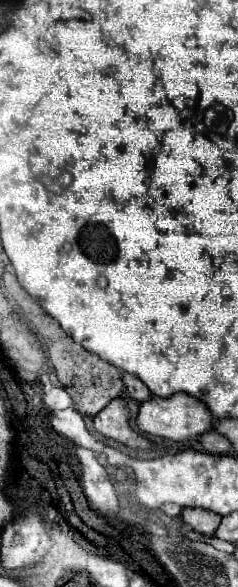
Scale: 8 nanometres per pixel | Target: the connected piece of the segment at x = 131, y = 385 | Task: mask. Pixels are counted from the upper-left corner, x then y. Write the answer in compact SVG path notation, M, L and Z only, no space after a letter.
M123 374L123 382L125 382L125 388L127 392L131 394L131 398L135 398L137 402L141 400L147 400L151 396L151 392L147 390L147 386L133 374Z

